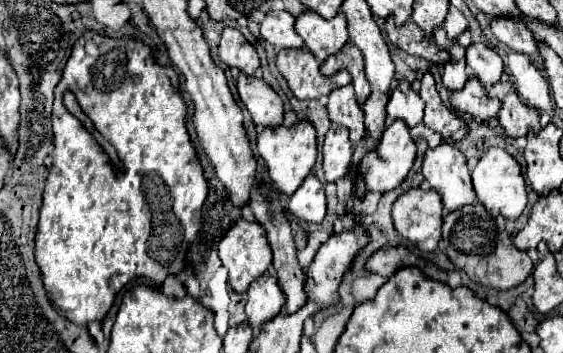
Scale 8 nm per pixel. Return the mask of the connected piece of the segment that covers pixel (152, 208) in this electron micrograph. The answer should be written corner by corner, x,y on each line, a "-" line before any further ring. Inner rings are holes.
84,32
72,46
72,54
62,70
62,80
58,82
58,86
54,88
54,108
52,108
52,130
54,130
54,152
52,152
52,168
48,172
46,178
46,188
44,188
44,202
40,208
40,224
38,224
38,234
36,234
36,262
42,270
42,280
44,280
44,288
48,292
48,298
52,300
52,304
64,314
68,316
72,322
78,324
88,324
92,320
100,320
112,306
116,292
128,284
132,278
136,276
148,276
152,282
162,284
162,280
168,274
178,274
184,268
184,258
188,252
188,244
196,238
200,224
196,220
196,216
202,212
202,204
206,200
208,194
208,184
206,178
202,174
202,166
200,160
196,158
196,150
190,142
190,136
186,132
186,102
180,96
180,88
178,88
178,74
174,72
174,68
170,66
160,66
156,64
150,46
134,40
134,38
108,38
102,36
98,32
-
64,90
72,90
78,104
82,106
82,110
90,116
90,120
94,122
94,126
98,128
98,132
102,132
102,136
106,140
110,140
114,144
114,148
118,150
118,156
124,164
124,170
118,172
118,168
114,168
108,160
108,156
104,154
104,150
96,144
96,140
92,138
92,134
88,134
88,130
64,108
62,104
62,92

